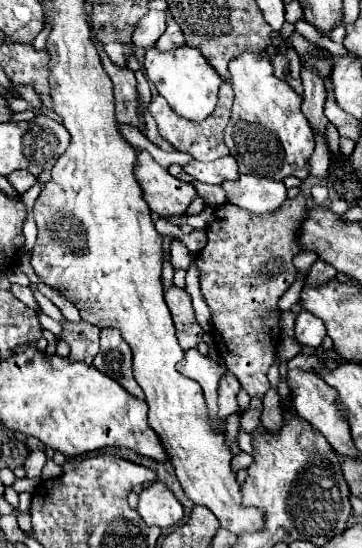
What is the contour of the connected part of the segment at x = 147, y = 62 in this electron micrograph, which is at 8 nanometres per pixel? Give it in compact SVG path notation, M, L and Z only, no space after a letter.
M182 46L170 52L150 48L144 56L144 68L148 78L154 82L158 92L168 100L172 110L186 120L202 122L218 104L218 90L224 80L216 74L216 70L212 70L212 66L208 66L208 60L196 48Z

